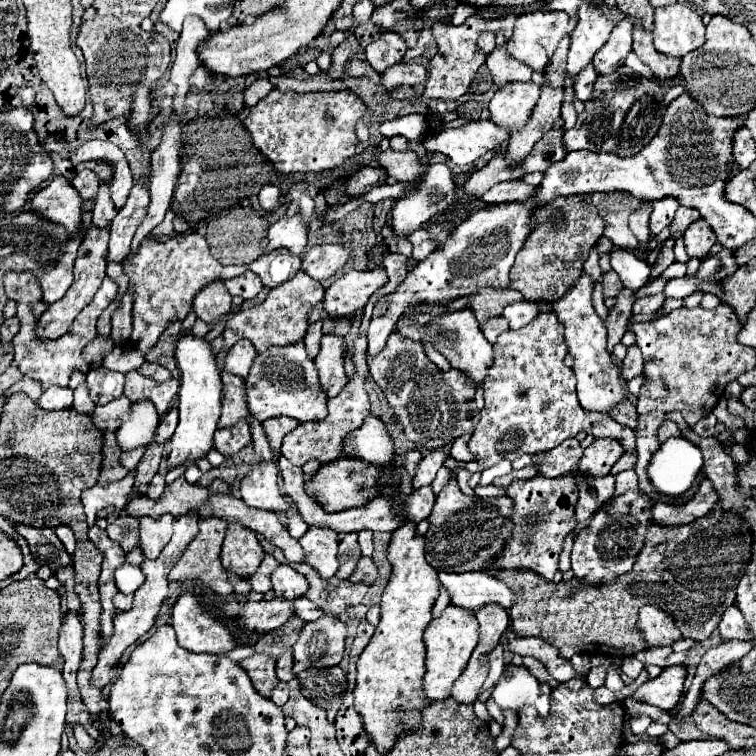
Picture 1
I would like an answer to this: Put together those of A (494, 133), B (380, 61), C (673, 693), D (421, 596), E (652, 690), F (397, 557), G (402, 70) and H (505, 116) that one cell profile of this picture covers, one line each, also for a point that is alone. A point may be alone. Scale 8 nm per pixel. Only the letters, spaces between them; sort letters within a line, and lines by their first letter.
A
B
C E
D F
G
H

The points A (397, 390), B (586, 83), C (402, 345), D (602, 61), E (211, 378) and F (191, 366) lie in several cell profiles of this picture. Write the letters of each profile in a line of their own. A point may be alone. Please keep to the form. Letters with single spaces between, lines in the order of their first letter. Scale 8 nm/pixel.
A C
B
D
E F

